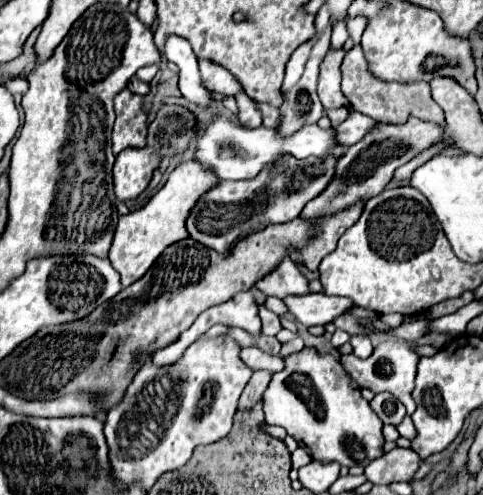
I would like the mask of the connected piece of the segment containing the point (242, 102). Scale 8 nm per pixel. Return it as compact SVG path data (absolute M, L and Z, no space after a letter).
M239 93L237 95L237 121L245 127L259 127L261 125L261 113L255 109L253 101L245 95Z

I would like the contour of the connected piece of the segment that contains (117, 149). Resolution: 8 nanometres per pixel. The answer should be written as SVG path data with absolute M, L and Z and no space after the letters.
M123 89L115 97L117 121L113 127L113 153L121 153L127 147L143 147L147 135L147 123L143 113L143 97Z

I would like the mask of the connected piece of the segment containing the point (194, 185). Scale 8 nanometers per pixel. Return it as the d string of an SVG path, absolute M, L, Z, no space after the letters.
M183 161L171 171L167 183L147 201L147 205L119 217L109 257L111 265L121 273L123 287L145 275L145 271L169 245L189 237L185 229L185 217L189 217L189 209L193 209L197 199L201 199L201 193L207 193L213 185L217 185L217 181L219 177L213 177L209 169L201 169L197 161Z

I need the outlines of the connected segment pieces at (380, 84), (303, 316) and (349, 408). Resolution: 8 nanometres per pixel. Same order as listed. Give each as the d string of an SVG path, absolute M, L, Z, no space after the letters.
M360 44L354 46L345 55L341 89L343 89L343 95L349 99L349 103L355 107L355 111L359 111L367 117L373 117L379 123L405 123L409 117L427 119L427 121L445 121L443 109L431 97L429 83L421 81L415 85L401 85L401 83L377 81L367 71L367 61L363 57Z
M305 293L301 297L285 297L283 301L287 305L287 313L305 327L325 325L353 307L353 303L345 297L333 297L325 293Z
M305 347L283 357L283 363L283 371L271 375L261 399L269 425L283 427L299 447L319 461L337 461L343 467L367 467L383 455L383 423L373 413L369 401L361 397L359 385L345 373L335 355Z

